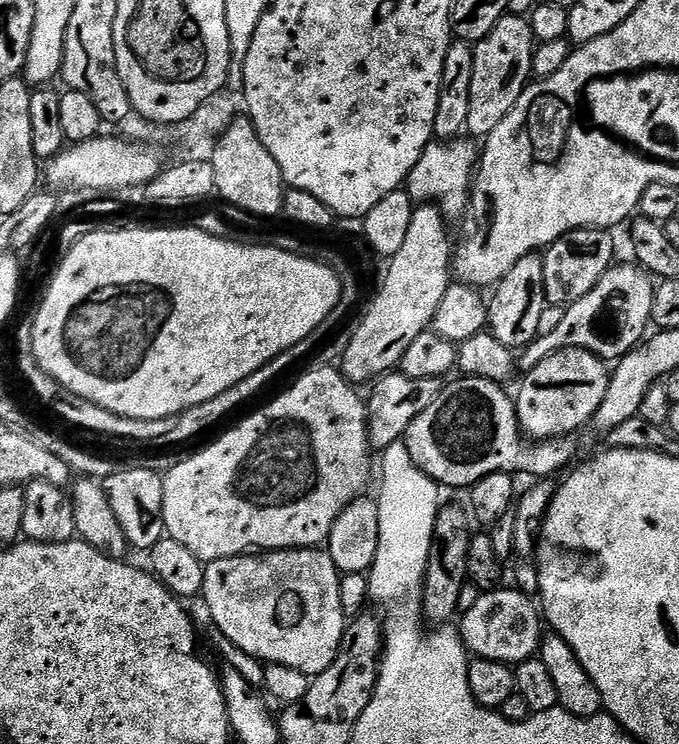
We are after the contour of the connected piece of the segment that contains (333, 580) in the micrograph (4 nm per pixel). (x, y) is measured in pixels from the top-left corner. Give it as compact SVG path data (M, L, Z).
M275 549L207 561L201 597L221 637L264 664L288 666L315 678L334 662L348 624L339 601L340 578L341 573L326 550Z

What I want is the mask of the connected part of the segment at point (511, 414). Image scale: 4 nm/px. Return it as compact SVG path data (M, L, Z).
M465 375L459 379L441 387L438 398L434 398L434 402L410 422L402 441L410 450L412 461L431 480L445 489L468 490L495 472L521 472L524 476L536 476L532 478L554 478L577 459L575 435L535 442L525 436L520 431L515 399L507 396L497 381Z

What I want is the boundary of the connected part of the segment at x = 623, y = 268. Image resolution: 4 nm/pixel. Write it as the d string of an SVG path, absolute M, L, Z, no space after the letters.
M635 263L619 264L602 274L598 286L594 286L594 290L586 294L586 298L578 298L578 302L565 307L558 330L545 336L537 336L525 346L518 356L521 373L527 374L534 370L538 362L562 348L581 348L593 352L605 362L615 362L645 339L649 331L647 328L652 324L651 306L655 294L653 277Z

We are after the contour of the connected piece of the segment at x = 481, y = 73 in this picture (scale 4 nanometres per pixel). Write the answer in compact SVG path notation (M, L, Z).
M523 15L503 16L474 48L474 78L470 82L470 114L467 131L473 137L486 138L514 110L514 102L533 79L532 55L536 52L537 39L532 34L531 23Z

